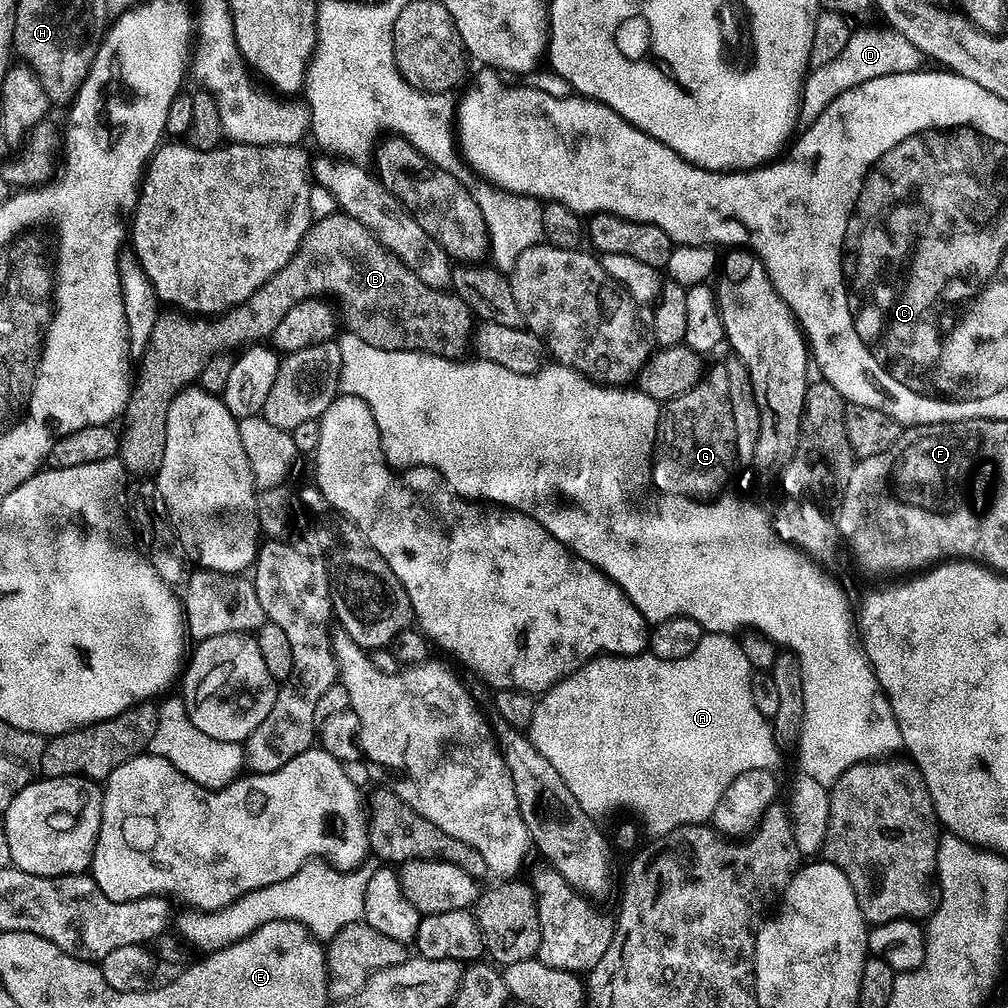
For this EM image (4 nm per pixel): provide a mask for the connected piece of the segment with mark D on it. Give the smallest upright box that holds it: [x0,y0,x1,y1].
[800,26,926,125]

